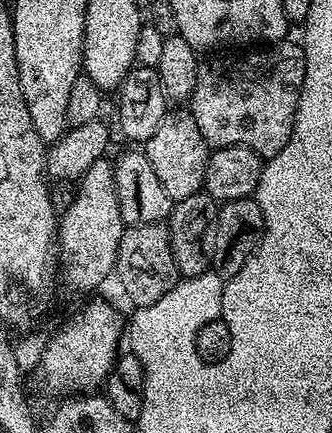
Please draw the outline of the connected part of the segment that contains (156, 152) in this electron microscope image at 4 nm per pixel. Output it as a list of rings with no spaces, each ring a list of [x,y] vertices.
[[[168,109],[161,124],[157,124],[157,132],[153,132],[153,136],[149,136],[145,143],[145,153],[149,164],[153,164],[153,172],[157,172],[157,180],[161,180],[165,192],[169,192],[172,203],[185,200],[185,196],[193,196],[203,190],[209,147],[190,109]]]

